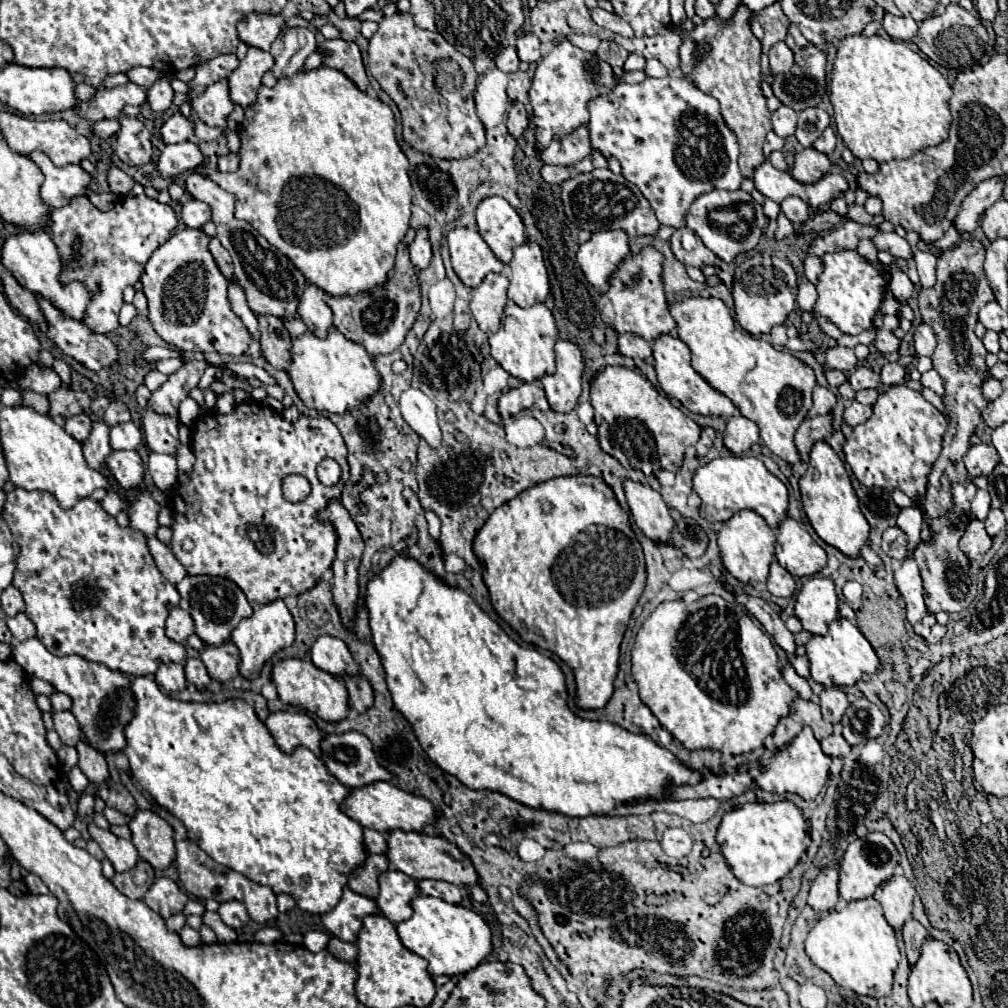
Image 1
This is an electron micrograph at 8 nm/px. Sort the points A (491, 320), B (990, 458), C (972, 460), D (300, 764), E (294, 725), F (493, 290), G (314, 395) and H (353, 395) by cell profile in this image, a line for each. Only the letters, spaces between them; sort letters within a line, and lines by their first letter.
A F
B C
D
E
G H

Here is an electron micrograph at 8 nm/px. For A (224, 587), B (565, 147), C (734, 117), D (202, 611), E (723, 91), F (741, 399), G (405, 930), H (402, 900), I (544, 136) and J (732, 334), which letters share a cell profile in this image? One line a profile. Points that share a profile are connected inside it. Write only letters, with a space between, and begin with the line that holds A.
A D
B
C E
F J
G
H
I

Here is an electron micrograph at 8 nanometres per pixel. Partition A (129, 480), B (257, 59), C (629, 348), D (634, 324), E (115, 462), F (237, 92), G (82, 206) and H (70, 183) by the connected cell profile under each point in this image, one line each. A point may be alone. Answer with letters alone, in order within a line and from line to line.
A E
B F
C
D
G
H

